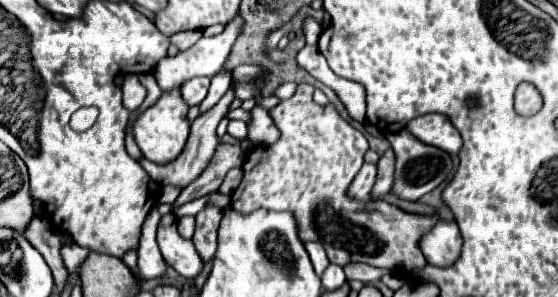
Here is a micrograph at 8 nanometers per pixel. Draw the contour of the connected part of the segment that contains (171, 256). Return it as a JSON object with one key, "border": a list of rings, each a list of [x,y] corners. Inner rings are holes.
{"border":[[[173,214],[161,216],[157,228],[157,244],[169,266],[173,266],[185,278],[195,278],[203,270],[203,260],[197,254],[193,242],[179,236],[175,220],[177,218]]]}

